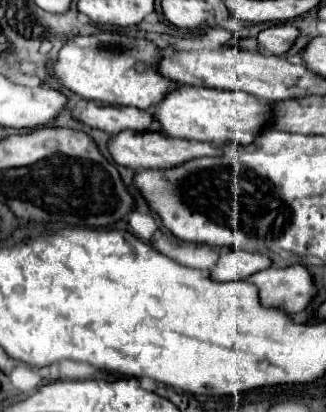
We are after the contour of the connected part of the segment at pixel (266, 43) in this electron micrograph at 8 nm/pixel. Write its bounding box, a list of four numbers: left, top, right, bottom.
[258,24,300,56]

